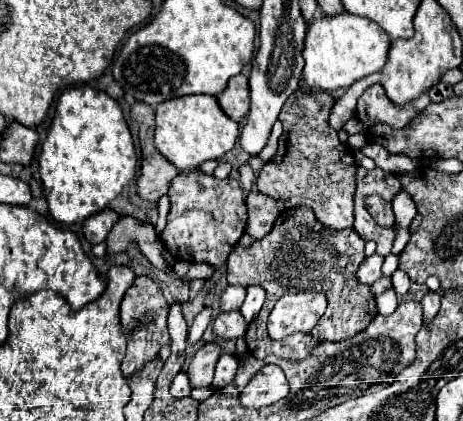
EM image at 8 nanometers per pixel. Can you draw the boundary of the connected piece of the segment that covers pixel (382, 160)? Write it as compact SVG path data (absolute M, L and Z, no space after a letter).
M369 143L367 147L363 147L363 153L367 157L371 157L377 167L381 167L383 171L389 171L389 173L407 173L417 167L417 161L413 161L411 157L389 153L385 147L381 147L377 143Z

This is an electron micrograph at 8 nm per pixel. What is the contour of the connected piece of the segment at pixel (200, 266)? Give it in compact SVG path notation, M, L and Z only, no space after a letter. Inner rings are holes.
M192 263L187 272L187 279L206 279L210 278L214 273L215 268L207 263Z

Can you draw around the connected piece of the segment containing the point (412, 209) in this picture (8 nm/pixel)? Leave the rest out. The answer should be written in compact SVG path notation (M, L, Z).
M399 191L393 199L393 213L395 213L395 225L397 225L397 237L393 243L393 253L401 253L409 241L409 223L417 215L415 201L407 191Z

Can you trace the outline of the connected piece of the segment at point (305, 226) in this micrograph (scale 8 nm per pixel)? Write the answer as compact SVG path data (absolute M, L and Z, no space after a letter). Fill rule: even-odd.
M295 207L281 211L271 233L253 243L253 247L243 249L235 245L235 249L227 257L229 285L243 285L243 287L259 285L267 291L267 301L259 311L257 319L249 323L245 335L251 355L257 359L265 359L267 355L291 359L293 353L289 349L291 345L287 343L287 339L273 341L267 335L267 317L271 313L271 307L285 293L321 291L327 295L329 305L311 333L313 335L311 345L321 341L337 343L343 339L351 339L353 335L363 331L377 315L375 295L371 293L371 287L355 279L355 271L359 269L359 263L363 259L365 259L363 239L353 229L331 231L329 227L323 227L323 223L315 219L315 213L311 213L309 207Z

